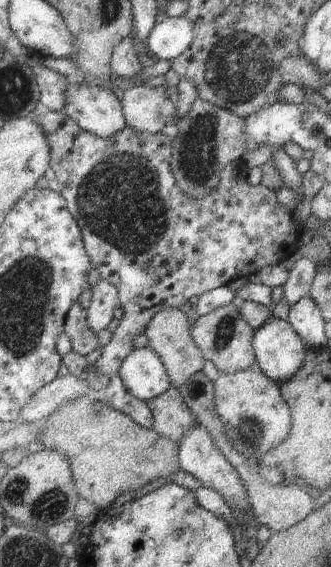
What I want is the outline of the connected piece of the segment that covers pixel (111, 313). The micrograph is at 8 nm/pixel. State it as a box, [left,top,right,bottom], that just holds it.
[88,279,119,333]

